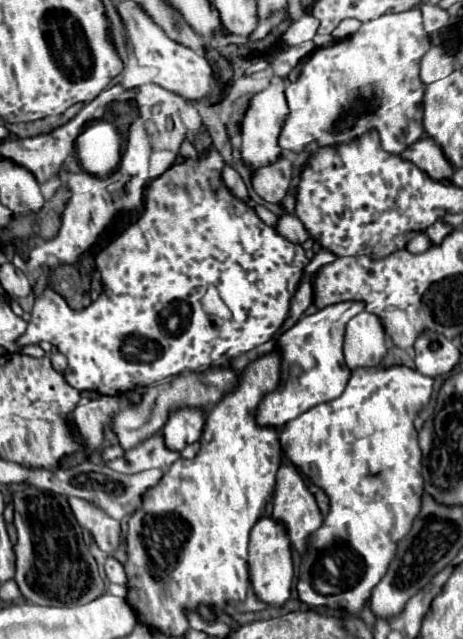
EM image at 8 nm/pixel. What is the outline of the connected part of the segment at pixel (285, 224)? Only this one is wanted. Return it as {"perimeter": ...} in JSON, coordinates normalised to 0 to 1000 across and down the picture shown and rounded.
{"perimeter":[[[607,336],[607,340],[598,343],[594,362],[598,362],[607,371],[620,371],[624,377],[637,377],[637,380],[659,380],[659,377],[667,374],[667,365],[659,362],[654,349],[650,349],[637,336]]]}

